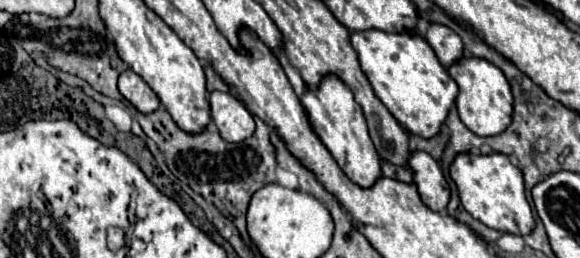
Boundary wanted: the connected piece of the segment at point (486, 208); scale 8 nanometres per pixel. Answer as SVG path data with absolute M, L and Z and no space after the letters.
M491 153L491 155L459 155L451 169L451 179L457 183L459 197L463 207L481 223L485 223L491 229L497 229L499 233L511 233L511 235L529 235L535 229L535 217L531 213L531 205L525 195L525 183L523 173L519 167L511 163L511 159L503 153Z

